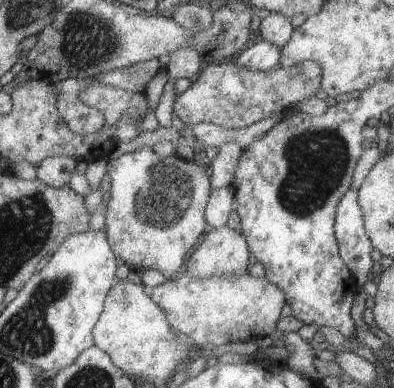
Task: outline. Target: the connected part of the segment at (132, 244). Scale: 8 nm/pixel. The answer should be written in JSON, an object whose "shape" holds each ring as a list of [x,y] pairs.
{"shape":[[[145,145],[142,149],[126,153],[115,161],[108,160],[107,168],[112,178],[112,189],[108,195],[104,223],[116,258],[124,260],[132,271],[154,269],[167,279],[178,277],[184,271],[183,266],[192,252],[192,247],[196,246],[200,235],[206,232],[204,215],[213,190],[206,167],[198,166],[196,161],[187,161],[177,155],[160,157],[151,147]]]}

